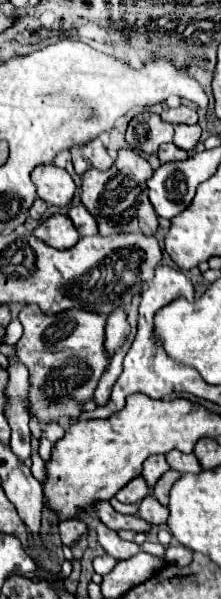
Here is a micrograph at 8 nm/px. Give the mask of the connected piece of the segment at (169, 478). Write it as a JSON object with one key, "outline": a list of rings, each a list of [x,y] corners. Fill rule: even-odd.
{"outline":[[[170,469],[170,471],[164,473],[164,477],[156,483],[156,487],[154,487],[154,497],[156,497],[162,505],[168,505],[168,493],[170,493],[172,485],[174,485],[178,479],[180,479],[180,473]]]}

